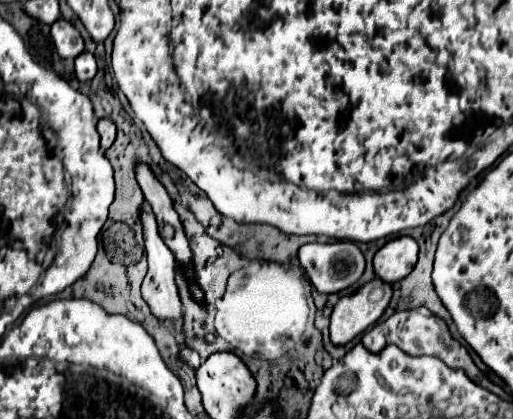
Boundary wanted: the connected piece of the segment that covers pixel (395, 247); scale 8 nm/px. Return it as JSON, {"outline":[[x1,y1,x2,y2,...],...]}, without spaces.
{"outline":[[397,237,385,243,373,259,375,277,385,283,395,283,409,275,417,263,417,243,411,237]]}

